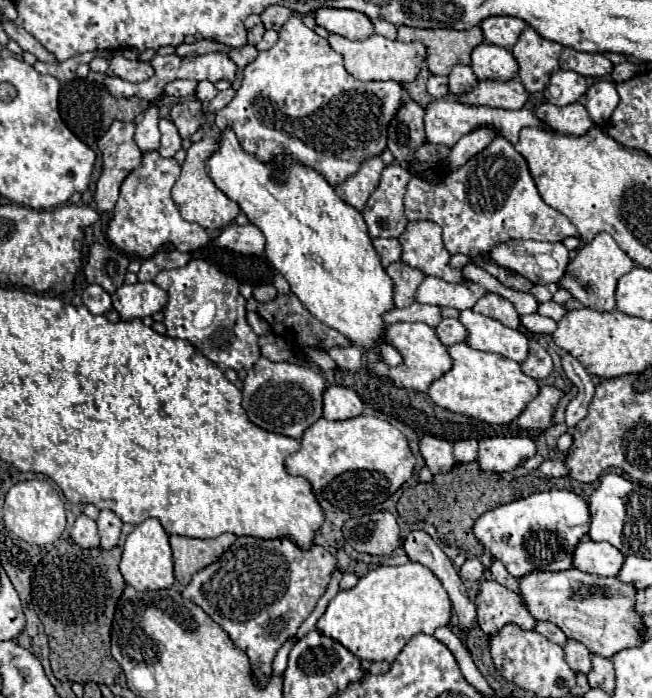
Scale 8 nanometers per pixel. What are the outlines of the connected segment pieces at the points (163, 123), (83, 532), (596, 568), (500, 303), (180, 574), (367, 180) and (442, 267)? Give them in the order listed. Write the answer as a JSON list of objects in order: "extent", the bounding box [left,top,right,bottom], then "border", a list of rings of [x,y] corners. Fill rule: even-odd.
[{"extent":[160,120,182,158],"border":[[[160,120],[160,132],[162,132],[162,140],[160,140],[160,156],[164,158],[172,158],[178,150],[180,150],[180,144],[182,144],[182,138],[176,130],[176,126],[170,122],[170,120]]]},{"extent":[70,516,100,548],"border":[[[78,516],[74,522],[74,528],[70,532],[70,538],[80,546],[80,548],[96,548],[100,538],[96,530],[96,522],[90,520],[88,516]]]},{"extent":[572,540,624,576],"border":[[[580,540],[572,552],[572,564],[580,572],[598,576],[616,576],[624,556],[608,542]]]},{"extent":[472,294,520,330],"border":[[[498,294],[482,296],[482,298],[474,304],[472,310],[474,310],[474,312],[480,312],[480,314],[484,314],[484,316],[494,318],[494,320],[502,322],[502,324],[508,326],[508,328],[514,328],[514,330],[520,328],[518,312],[514,310],[514,306],[512,306],[508,300],[504,300],[504,298],[498,296]]]},{"extent":[170,534,236,584],"border":[[[222,534],[214,540],[200,540],[200,538],[186,538],[186,536],[170,536],[170,546],[174,552],[174,576],[180,584],[188,584],[192,574],[212,564],[220,558],[222,552],[230,548],[236,540],[234,534]]]},{"extent":[334,156,384,210],"border":[[[378,156],[368,158],[362,162],[356,174],[348,176],[342,184],[334,186],[334,190],[346,204],[354,206],[356,210],[362,210],[368,196],[374,192],[382,170],[384,170],[384,162]]]},{"extent":[398,220,464,282],"border":[[[430,220],[408,222],[404,234],[398,238],[402,244],[402,262],[422,270],[426,276],[438,276],[448,282],[464,280],[460,270],[448,266],[450,254],[442,244],[440,226]]]}]

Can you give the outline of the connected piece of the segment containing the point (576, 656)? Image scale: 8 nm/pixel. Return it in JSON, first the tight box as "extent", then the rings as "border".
{"extent":[564,640,592,674],"border":[[[566,640],[564,656],[566,656],[568,666],[574,672],[584,672],[584,674],[590,672],[590,668],[592,668],[592,664],[590,664],[590,650],[584,644],[580,644],[578,640]]]}

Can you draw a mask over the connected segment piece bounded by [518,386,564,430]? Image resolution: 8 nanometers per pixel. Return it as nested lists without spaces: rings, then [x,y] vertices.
[[[540,386],[538,396],[532,398],[518,416],[518,424],[522,428],[540,428],[540,430],[548,428],[562,394],[564,392],[558,390],[556,386]]]

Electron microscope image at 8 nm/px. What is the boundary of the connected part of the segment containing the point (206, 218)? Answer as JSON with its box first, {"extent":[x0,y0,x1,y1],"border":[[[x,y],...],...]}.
{"extent":[172,138,240,232],"border":[[[202,138],[200,142],[194,142],[186,152],[186,162],[182,166],[182,174],[180,174],[180,178],[176,180],[176,184],[172,188],[172,200],[178,206],[182,218],[188,220],[188,222],[196,222],[202,228],[212,230],[212,232],[232,224],[234,218],[240,212],[238,204],[232,202],[222,190],[218,190],[214,186],[214,182],[208,178],[206,170],[204,170],[204,162],[216,150],[216,146],[218,146],[216,138]]]}

